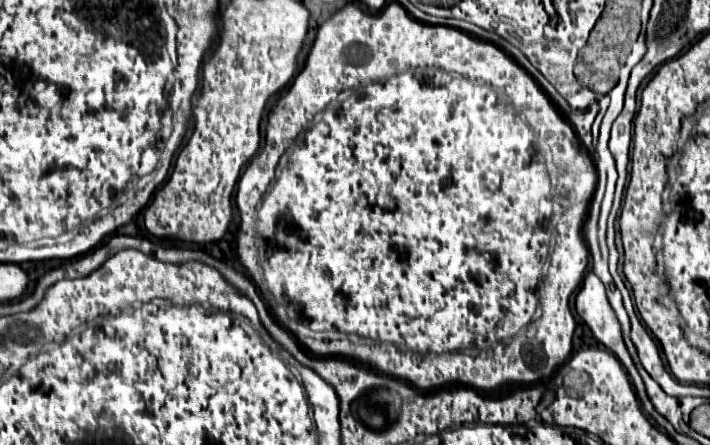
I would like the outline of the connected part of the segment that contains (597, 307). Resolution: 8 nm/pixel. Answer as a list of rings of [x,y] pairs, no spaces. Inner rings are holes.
[[[591,271],[585,275],[581,289],[575,297],[575,311],[579,317],[589,325],[593,335],[623,363],[623,365],[633,365],[629,351],[621,339],[621,329],[619,321],[615,319],[607,295],[605,295],[605,285],[601,279]]]

